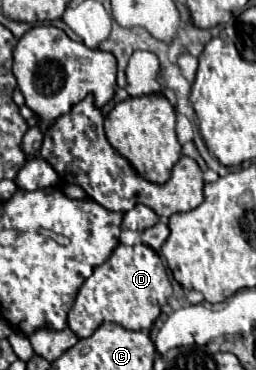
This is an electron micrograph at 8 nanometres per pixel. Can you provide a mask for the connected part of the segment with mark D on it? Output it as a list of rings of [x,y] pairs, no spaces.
[[[141,243],[133,245],[133,247],[119,245],[111,253],[111,257],[103,265],[97,265],[93,269],[93,275],[89,279],[85,279],[85,283],[81,285],[81,289],[77,293],[77,299],[75,299],[75,305],[69,311],[69,329],[79,339],[89,337],[105,321],[117,323],[117,325],[121,325],[129,331],[149,331],[153,327],[153,323],[157,321],[157,317],[161,313],[161,307],[171,297],[171,293],[173,293],[173,289],[171,289],[171,283],[169,283],[169,277],[167,277],[167,269],[163,267],[159,255],[153,249],[149,249],[147,245],[141,245]]]

